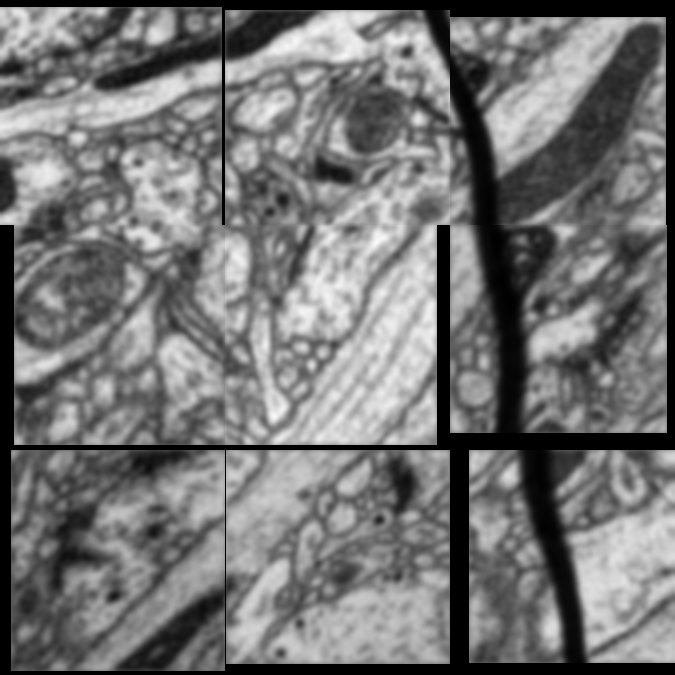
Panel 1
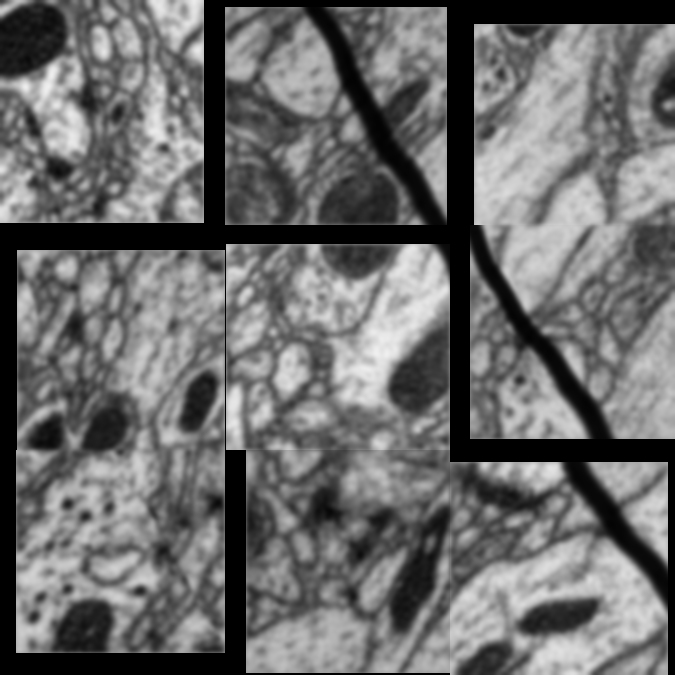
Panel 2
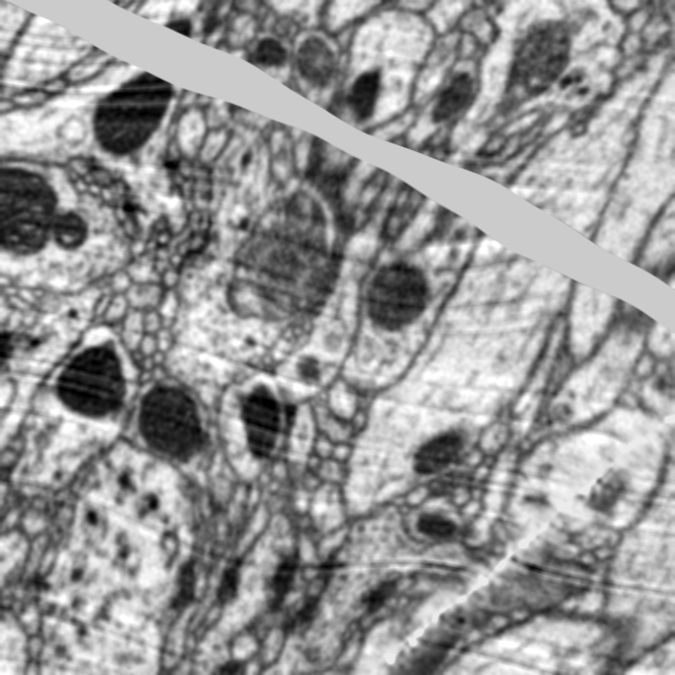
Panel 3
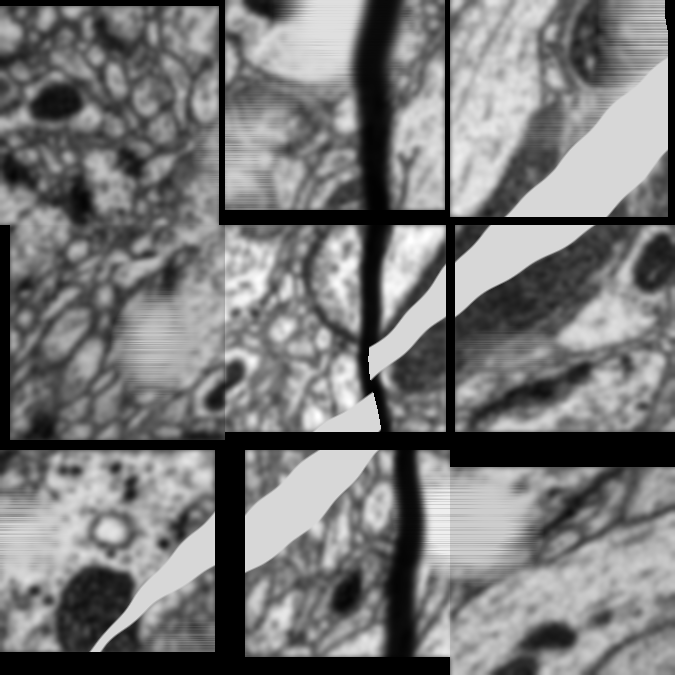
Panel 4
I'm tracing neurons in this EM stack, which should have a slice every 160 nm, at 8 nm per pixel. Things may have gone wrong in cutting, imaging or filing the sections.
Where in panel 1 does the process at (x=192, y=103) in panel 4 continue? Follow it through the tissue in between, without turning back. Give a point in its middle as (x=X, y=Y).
(x=262, y=112)

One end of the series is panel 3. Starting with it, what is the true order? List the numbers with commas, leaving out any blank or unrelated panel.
3, 2, 4, 1

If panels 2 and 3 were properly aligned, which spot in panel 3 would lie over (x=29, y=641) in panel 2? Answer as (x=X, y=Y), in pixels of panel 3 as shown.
(x=71, y=667)

